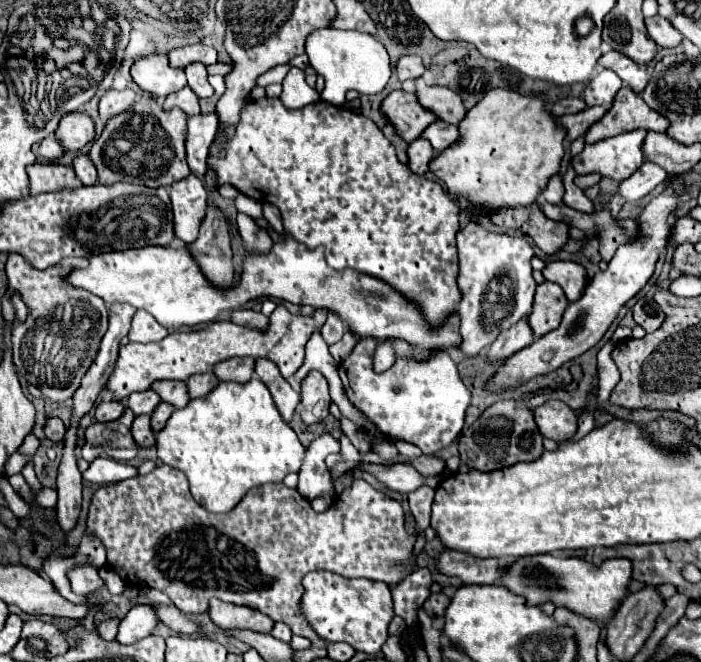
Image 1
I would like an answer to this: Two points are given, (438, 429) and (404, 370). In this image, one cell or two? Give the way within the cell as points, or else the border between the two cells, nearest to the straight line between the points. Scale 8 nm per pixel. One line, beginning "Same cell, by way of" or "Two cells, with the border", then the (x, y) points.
Same cell, by way of (421, 421)

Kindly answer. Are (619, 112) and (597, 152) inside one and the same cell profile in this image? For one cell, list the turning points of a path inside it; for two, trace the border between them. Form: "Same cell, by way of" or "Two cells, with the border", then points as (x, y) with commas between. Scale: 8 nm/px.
Two cells, with the border (585, 144), (596, 143), (596, 141), (615, 137), (628, 131), (635, 131), (636, 129), (645, 129), (649, 132)

